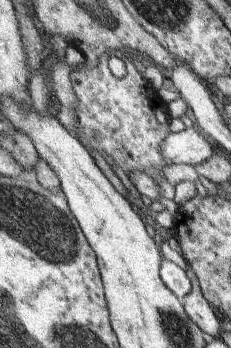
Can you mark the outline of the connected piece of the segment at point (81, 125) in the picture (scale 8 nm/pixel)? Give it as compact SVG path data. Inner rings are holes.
M110 51L99 58L97 68L86 69L86 66L84 66L81 70L72 70L70 78L76 98L78 98L77 127L80 131L81 143L90 151L97 150L102 156L103 152L106 152L128 176L129 172L142 171L148 173L151 177L164 178L162 169L167 162L161 153L161 142L171 133L169 124L173 113L168 112L168 110L172 106L162 101L162 98L154 90L151 83L144 79L143 75L136 69L136 66L119 51ZM110 54L115 54L124 60L127 68L124 77L117 78L108 69L107 62Z

